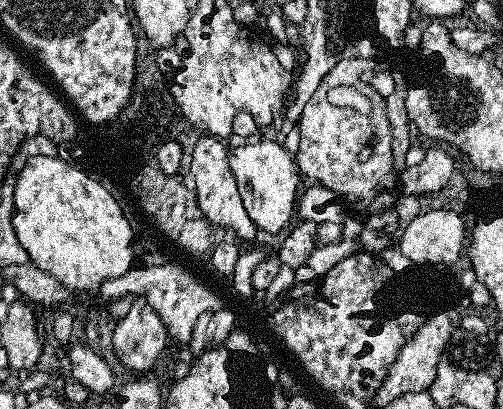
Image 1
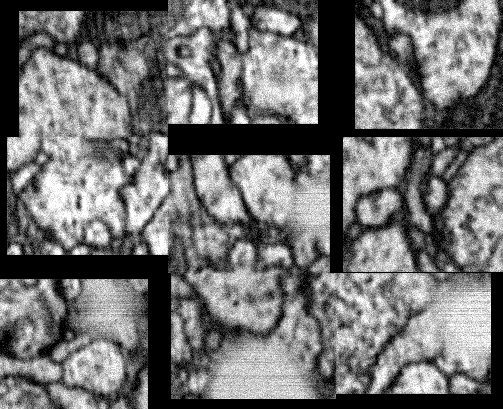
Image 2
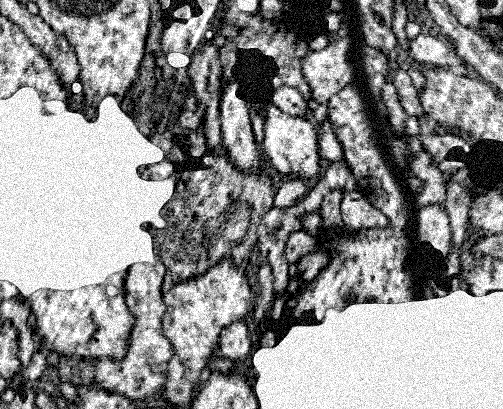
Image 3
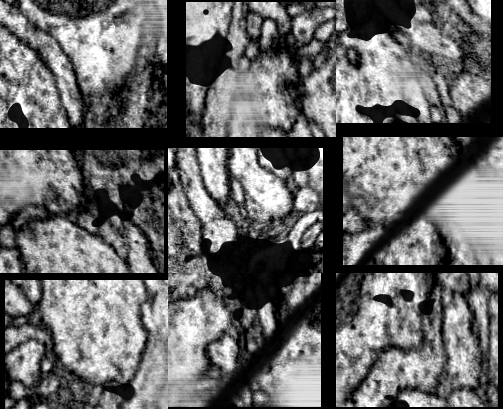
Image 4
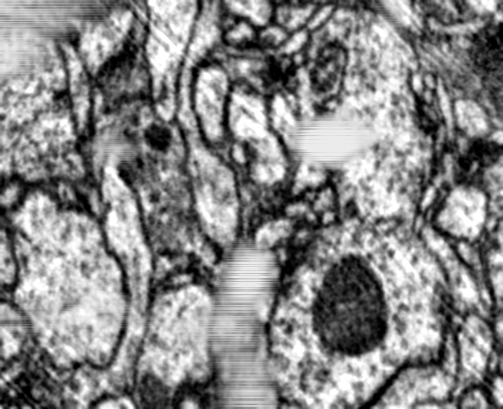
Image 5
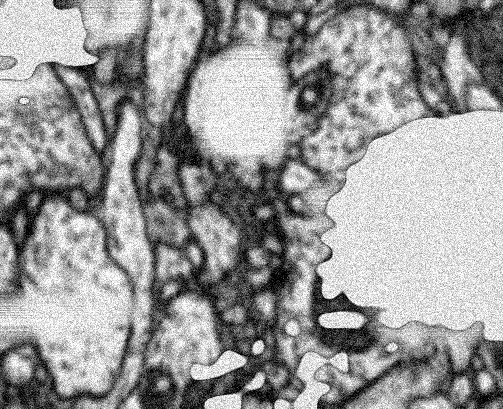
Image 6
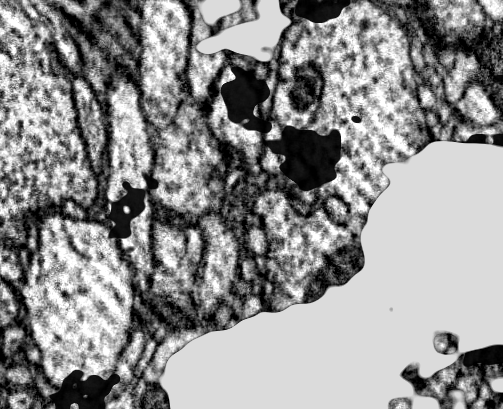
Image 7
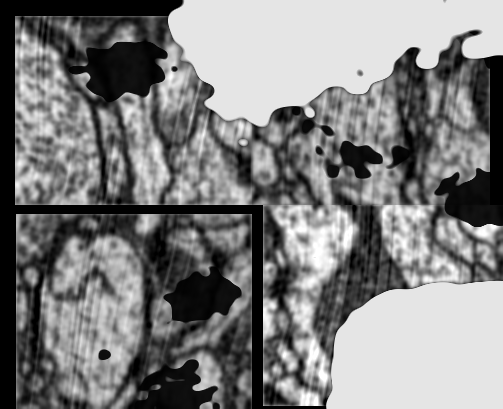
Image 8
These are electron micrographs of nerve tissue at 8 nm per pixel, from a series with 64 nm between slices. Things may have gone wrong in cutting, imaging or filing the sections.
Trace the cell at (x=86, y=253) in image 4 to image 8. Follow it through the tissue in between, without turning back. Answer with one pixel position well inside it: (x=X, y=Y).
(x=92, y=308)

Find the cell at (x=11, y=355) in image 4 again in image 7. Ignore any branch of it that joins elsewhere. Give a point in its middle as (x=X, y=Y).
(x=12, y=336)

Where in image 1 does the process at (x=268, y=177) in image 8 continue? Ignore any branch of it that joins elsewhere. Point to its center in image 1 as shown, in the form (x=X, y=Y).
(x=245, y=126)

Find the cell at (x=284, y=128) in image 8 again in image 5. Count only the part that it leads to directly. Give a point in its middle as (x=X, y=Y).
(x=318, y=81)

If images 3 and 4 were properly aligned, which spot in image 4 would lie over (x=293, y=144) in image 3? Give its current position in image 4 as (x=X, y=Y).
(x=275, y=198)

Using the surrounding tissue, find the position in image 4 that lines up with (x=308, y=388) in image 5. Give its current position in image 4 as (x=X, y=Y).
(x=277, y=371)

